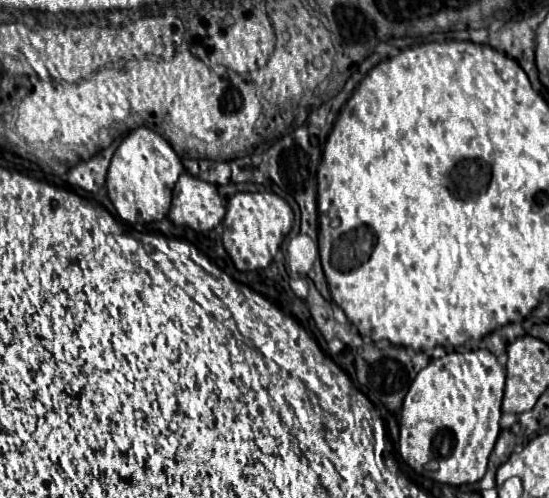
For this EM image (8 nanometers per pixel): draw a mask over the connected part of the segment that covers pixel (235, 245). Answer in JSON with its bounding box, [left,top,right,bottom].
[222,192,292,270]

